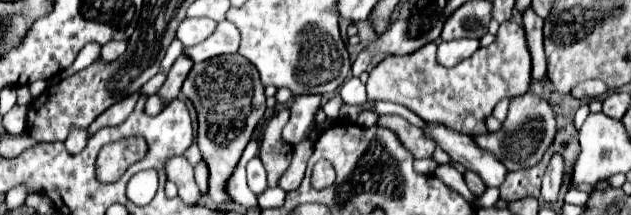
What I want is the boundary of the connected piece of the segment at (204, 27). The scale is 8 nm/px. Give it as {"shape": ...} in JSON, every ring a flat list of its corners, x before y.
{"shape":[[185,18,177,28,177,38,185,48,189,48,207,40,211,32,215,32,215,26,217,22,213,22,211,18]]}

